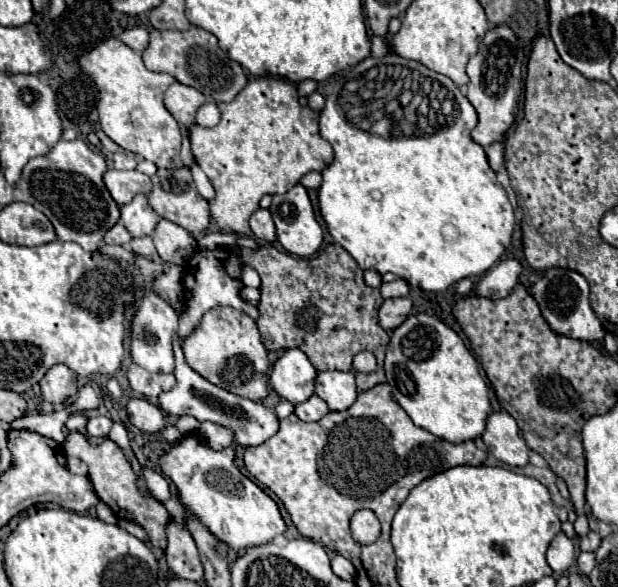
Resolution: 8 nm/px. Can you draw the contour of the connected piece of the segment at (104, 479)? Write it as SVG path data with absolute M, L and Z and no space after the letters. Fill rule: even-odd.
M72 432L64 440L64 452L68 456L78 456L82 462L88 464L88 478L94 486L94 492L106 506L112 508L112 512L118 518L120 518L120 510L124 510L124 516L128 520L138 522L146 530L154 548L166 550L166 524L170 522L170 514L162 502L154 500L152 496L146 496L146 492L138 488L138 476L134 476L134 470L130 468L130 462L126 460L124 452L118 448L118 444L114 444L110 438L104 438L100 444L92 446L80 432Z

